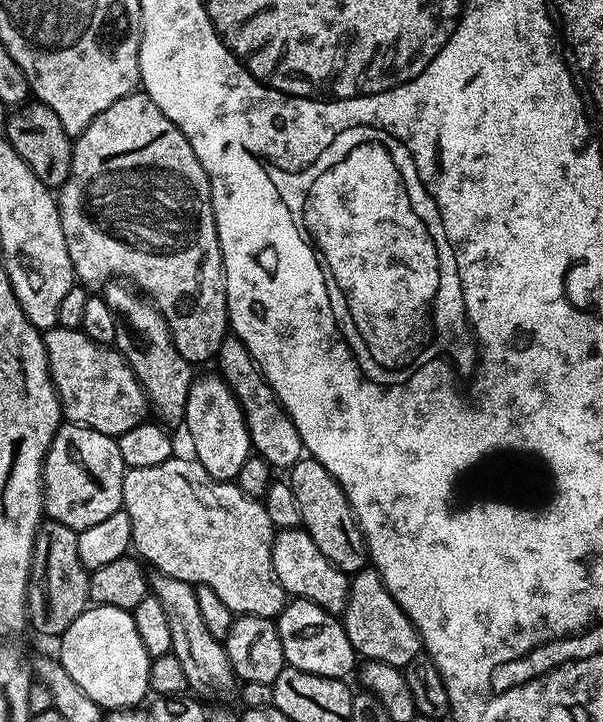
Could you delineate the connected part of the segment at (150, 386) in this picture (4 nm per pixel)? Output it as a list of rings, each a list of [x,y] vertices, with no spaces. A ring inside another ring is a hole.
[[[127,282],[105,283],[102,297],[116,319],[114,347],[134,370],[154,416],[156,412],[155,419],[164,426],[183,425],[194,368],[186,358],[182,358],[182,354],[178,354],[164,316],[149,297]]]

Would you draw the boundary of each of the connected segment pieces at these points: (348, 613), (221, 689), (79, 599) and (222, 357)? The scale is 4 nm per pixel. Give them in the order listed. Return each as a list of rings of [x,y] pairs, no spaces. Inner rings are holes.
[[[371,566],[363,568],[351,577],[342,623],[346,630],[346,638],[350,638],[350,646],[356,651],[357,657],[365,661],[386,662],[403,670],[414,657],[421,655],[419,632],[402,610],[402,606],[394,602],[390,590],[386,590],[380,573]]]
[[[153,571],[150,576],[151,595],[162,602],[166,614],[170,618],[170,630],[172,631],[172,651],[182,662],[186,670],[188,687],[193,693],[209,692],[212,696],[228,696],[237,687],[238,681],[235,672],[232,671],[230,662],[226,658],[226,650],[223,643],[206,630],[202,618],[195,587],[178,578],[170,578],[166,574]]]
[[[55,522],[41,523],[36,532],[36,541],[32,551],[32,573],[28,579],[28,623],[31,631],[41,632],[44,636],[58,638],[89,607],[90,582],[89,569],[82,566],[82,558],[78,558],[78,533],[70,526],[62,526]]]
[[[232,334],[225,336],[222,346],[216,351],[214,364],[220,367],[217,368],[218,375],[228,383],[242,406],[253,453],[262,457],[274,470],[293,468],[299,460],[305,459],[304,443],[298,434],[298,426],[294,426],[290,414],[280,405],[280,399],[274,394],[259,364],[242,341]]]

